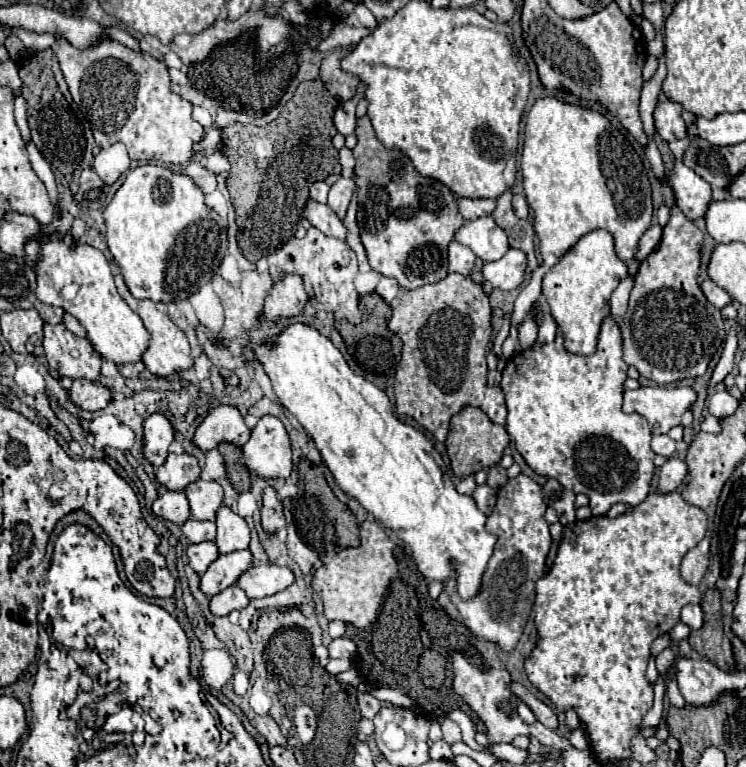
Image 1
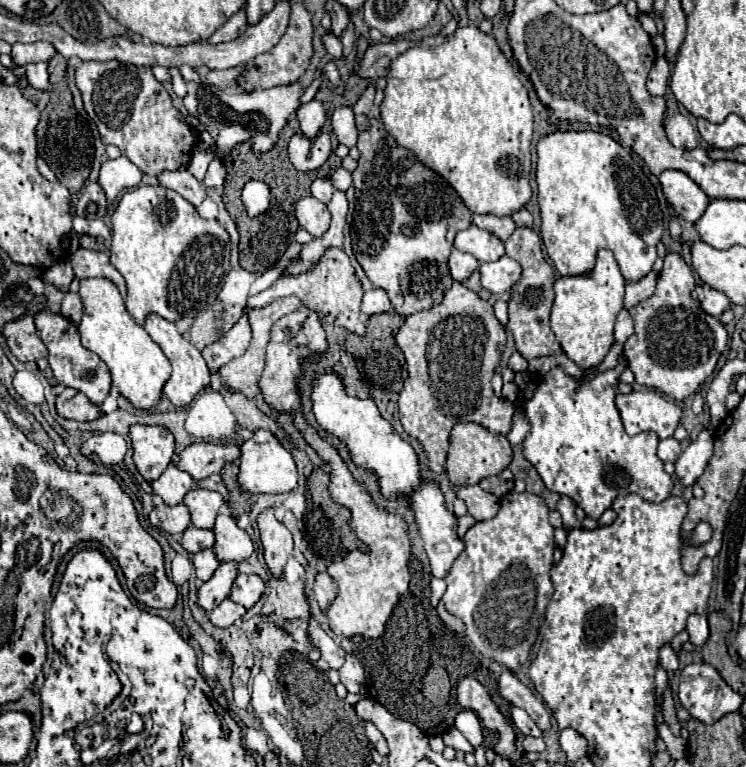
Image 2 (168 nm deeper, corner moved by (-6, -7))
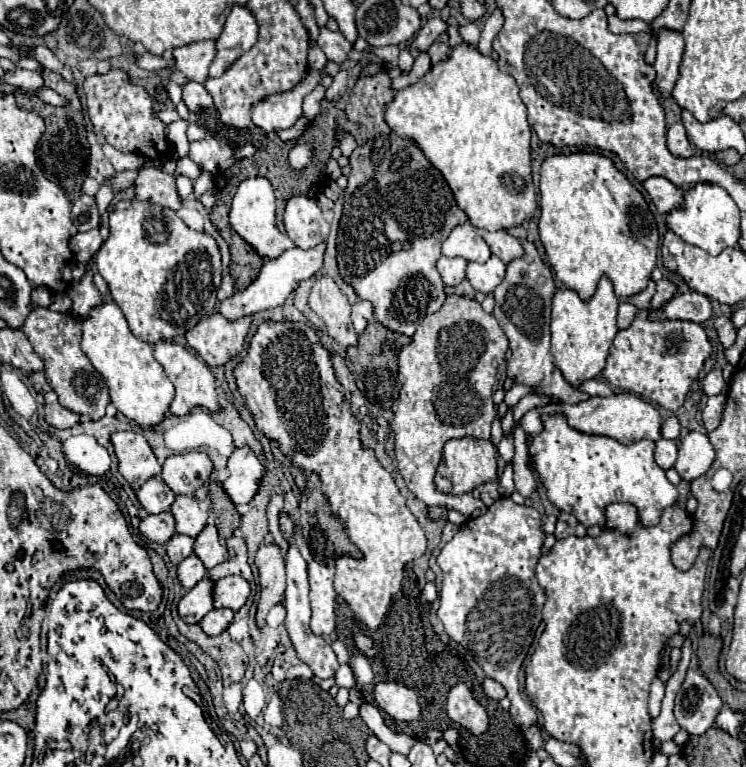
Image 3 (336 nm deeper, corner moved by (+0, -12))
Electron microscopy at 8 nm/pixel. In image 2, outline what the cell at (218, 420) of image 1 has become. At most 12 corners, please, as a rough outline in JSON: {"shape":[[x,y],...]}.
{"shape":[[194,442],[178,468],[194,480],[220,472],[240,458],[238,444]]}

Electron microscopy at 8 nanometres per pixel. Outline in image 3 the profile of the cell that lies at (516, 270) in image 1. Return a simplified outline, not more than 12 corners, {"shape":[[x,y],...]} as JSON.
{"shape":[[498,257],[468,263],[466,279],[484,295],[492,293],[506,275]]}

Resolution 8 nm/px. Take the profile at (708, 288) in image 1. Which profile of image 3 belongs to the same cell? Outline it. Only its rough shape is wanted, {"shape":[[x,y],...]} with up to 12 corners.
{"shape":[[694,291],[672,297],[650,311],[650,321],[704,323],[710,299]]}

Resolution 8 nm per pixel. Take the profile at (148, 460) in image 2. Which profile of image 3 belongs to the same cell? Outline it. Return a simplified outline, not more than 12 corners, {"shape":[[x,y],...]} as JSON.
{"shape":[[140,433],[110,437],[118,473],[134,491],[160,475],[160,463]]}

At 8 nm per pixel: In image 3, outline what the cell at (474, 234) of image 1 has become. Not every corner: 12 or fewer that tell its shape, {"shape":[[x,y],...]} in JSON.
{"shape":[[466,221],[452,229],[442,255],[484,263],[486,241]]}

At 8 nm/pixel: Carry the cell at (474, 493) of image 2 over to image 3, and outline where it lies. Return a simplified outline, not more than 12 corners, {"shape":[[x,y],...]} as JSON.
{"shape":[[446,297],[400,351],[394,453],[426,505],[446,441],[490,439],[508,339],[478,301]]}

